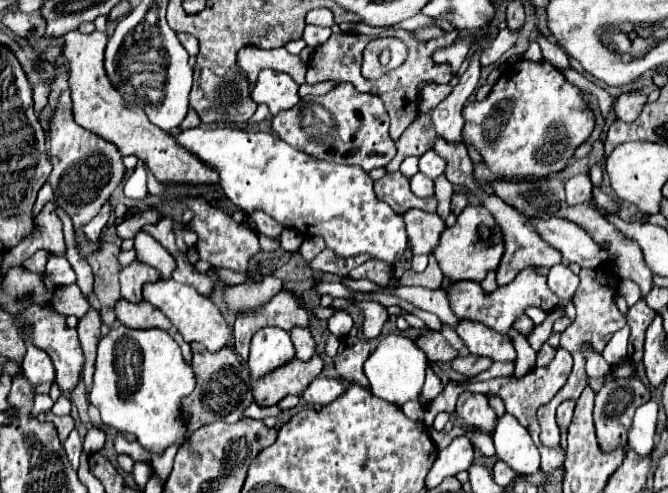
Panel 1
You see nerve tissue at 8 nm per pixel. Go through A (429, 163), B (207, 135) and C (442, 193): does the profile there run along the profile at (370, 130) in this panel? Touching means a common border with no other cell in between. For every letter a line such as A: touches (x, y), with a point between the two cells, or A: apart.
A: apart
B: touches (314, 156)
C: apart

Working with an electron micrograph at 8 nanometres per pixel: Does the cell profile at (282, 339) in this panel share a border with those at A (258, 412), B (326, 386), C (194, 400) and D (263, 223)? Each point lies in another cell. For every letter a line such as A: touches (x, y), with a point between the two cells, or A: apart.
A: apart
B: apart
C: touches (249, 370)
D: apart

